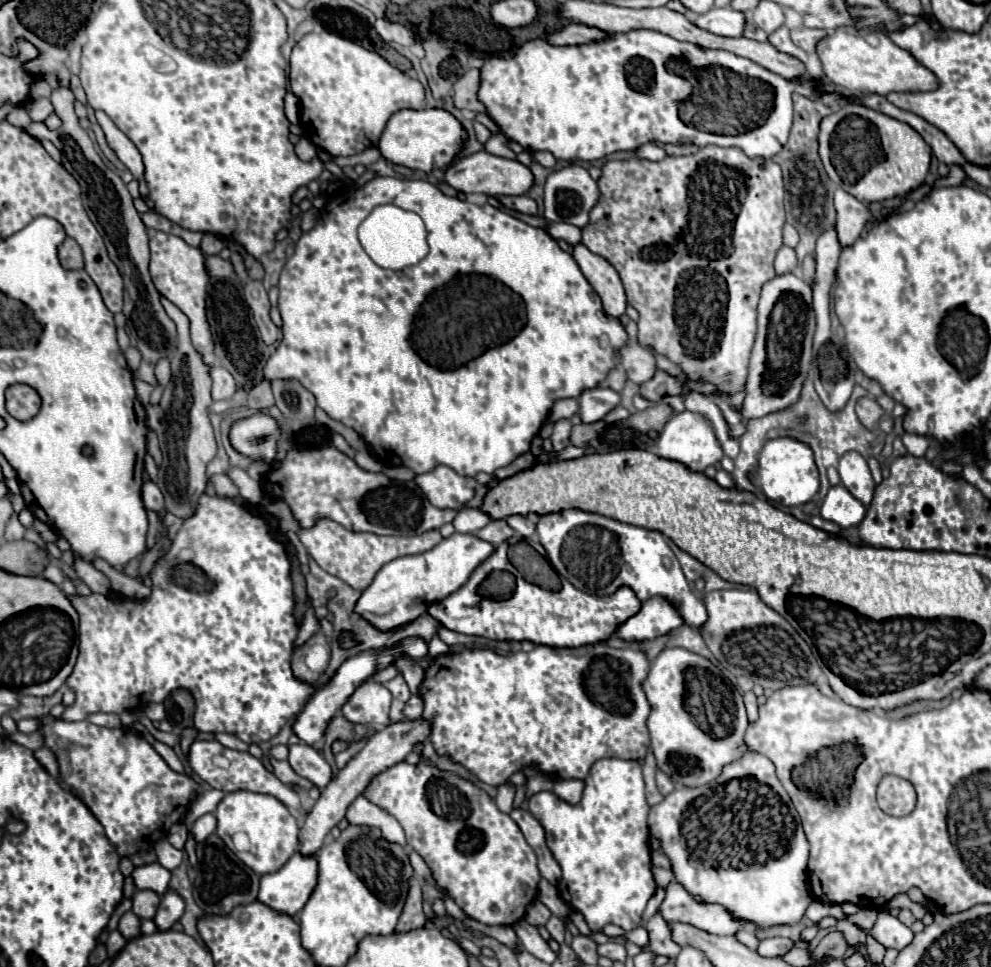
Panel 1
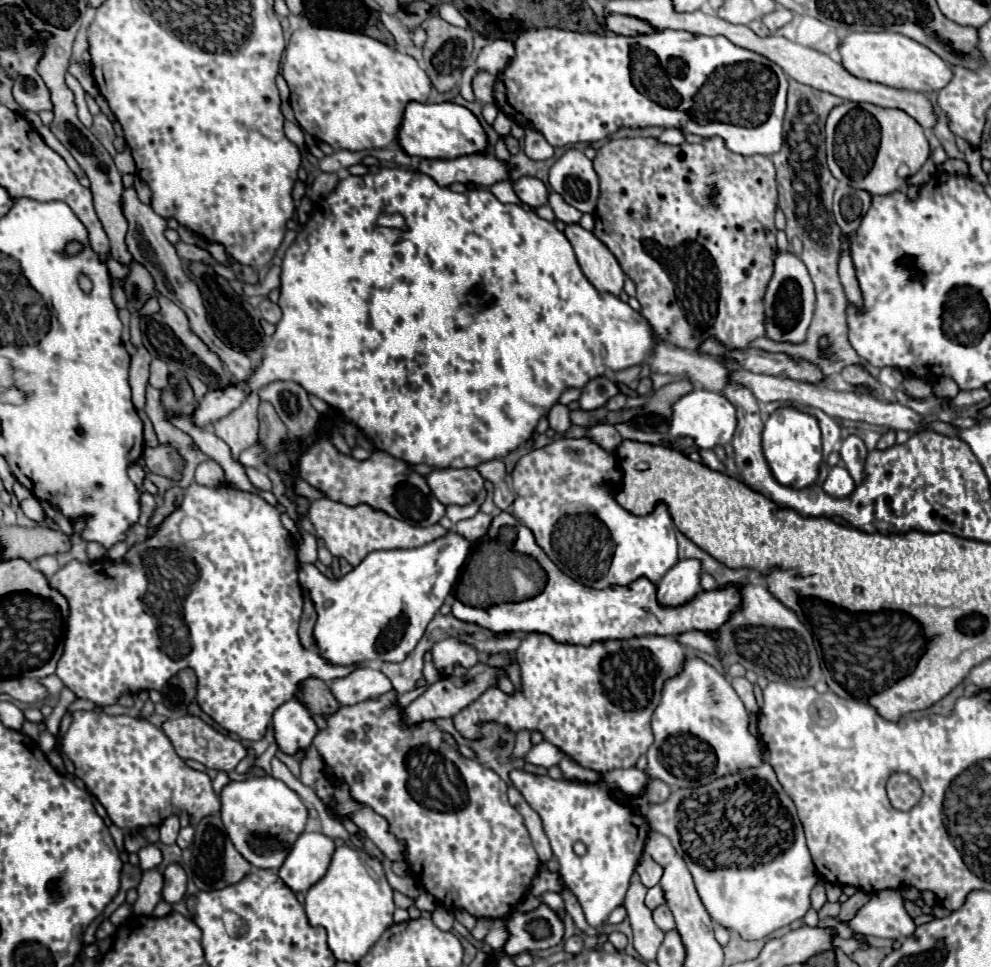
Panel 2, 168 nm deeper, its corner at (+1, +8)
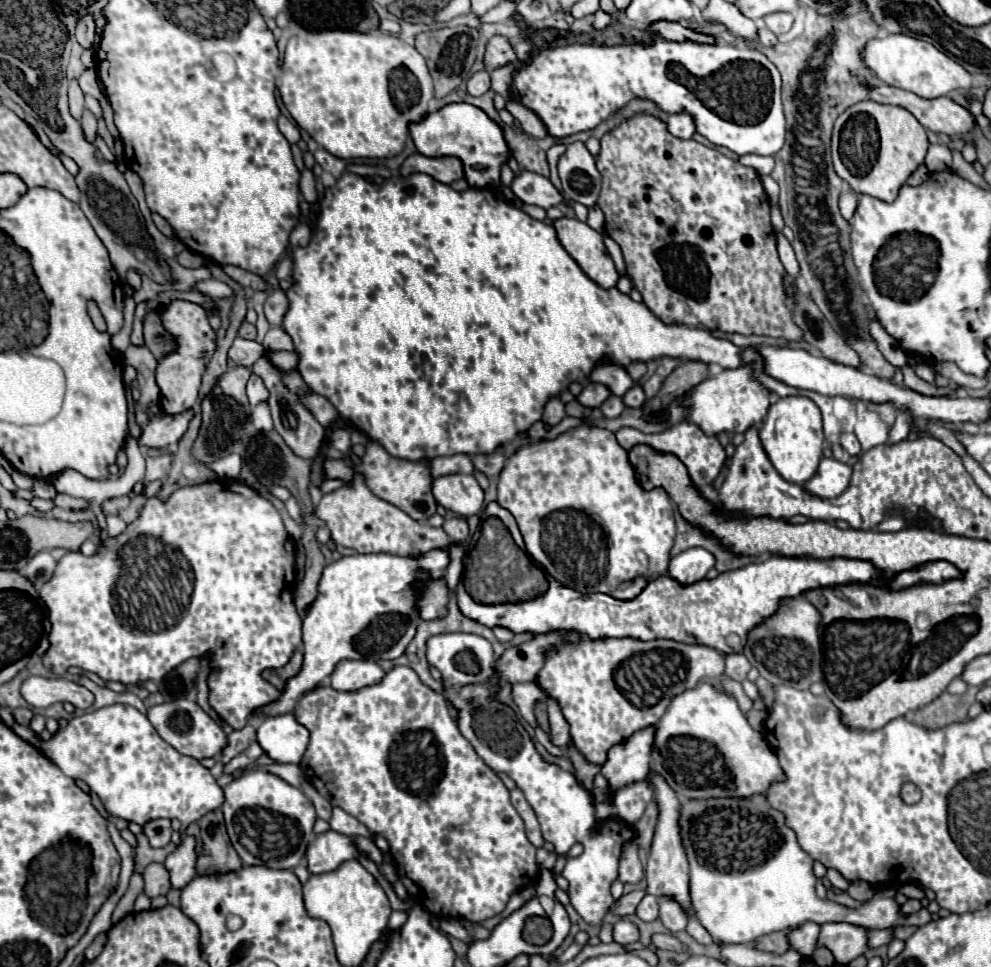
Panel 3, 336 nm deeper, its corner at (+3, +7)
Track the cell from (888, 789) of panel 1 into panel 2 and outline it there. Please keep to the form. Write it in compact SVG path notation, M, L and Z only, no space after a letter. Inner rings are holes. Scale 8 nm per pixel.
M892 774L888 780L888 798L898 810L910 810L920 802L922 788L910 774Z

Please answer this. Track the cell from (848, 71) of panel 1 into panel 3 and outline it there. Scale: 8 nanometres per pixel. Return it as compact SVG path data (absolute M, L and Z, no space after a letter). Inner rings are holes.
M884 35L870 39L870 43L866 43L866 47L862 49L862 61L880 81L892 87L912 91L926 99L942 97L952 89L972 87L972 75L964 71L956 61L940 53L934 45L908 35Z

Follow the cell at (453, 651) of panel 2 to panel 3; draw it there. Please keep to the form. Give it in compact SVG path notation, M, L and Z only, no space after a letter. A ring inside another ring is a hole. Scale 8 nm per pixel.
M444 633L430 637L426 647L428 663L438 667L442 673L446 699L450 699L458 709L460 733L472 743L476 753L490 769L506 773L514 779L518 789L522 789L526 801L532 805L538 817L544 841L550 841L558 855L568 855L574 843L584 845L582 855L566 859L562 875L570 883L568 895L578 915L590 925L600 925L614 903L610 885L618 879L618 859L622 847L626 841L634 839L634 831L616 819L604 819L598 823L590 791L586 791L572 773L544 763L516 713L506 705L490 701L490 695L500 687L500 683L494 679L492 671L492 645L484 637L470 633Z

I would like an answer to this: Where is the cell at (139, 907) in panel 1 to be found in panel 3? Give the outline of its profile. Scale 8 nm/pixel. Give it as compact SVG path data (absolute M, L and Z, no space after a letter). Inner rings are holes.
M152 863L146 867L144 875L144 893L154 899L158 895L166 895L170 891L170 879L168 879L168 871L164 869L164 865Z

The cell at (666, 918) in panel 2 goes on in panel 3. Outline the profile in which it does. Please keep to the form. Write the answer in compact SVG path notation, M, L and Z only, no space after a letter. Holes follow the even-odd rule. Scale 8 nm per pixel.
M646 895L638 909L636 909L636 915L642 919L642 921L656 921L658 919L658 899L654 895Z

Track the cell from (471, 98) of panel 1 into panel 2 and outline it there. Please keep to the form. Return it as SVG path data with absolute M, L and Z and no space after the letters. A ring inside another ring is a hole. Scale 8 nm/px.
M478 72L472 80L472 88L474 88L474 96L476 100L488 104L494 102L494 84L496 84L496 76L488 74L488 72Z

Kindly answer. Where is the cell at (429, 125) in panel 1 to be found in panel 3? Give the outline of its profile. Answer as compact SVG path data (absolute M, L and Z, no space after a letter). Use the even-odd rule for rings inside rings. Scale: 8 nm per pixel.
M468 103L444 105L440 111L428 113L422 121L410 123L410 137L418 153L426 157L458 157L464 163L464 173L470 187L500 185L500 165L506 161L510 151L500 127L482 109Z

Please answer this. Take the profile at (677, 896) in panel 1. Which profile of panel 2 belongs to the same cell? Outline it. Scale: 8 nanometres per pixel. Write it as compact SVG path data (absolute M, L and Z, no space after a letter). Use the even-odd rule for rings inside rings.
M652 886L652 888L648 888L648 894L646 894L644 904L646 904L650 910L654 910L654 908L660 906L660 904L664 904L664 892L660 890L660 886Z

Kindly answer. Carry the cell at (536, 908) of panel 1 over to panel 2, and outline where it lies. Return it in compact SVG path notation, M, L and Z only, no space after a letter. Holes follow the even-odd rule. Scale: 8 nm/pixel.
M544 892L542 902L552 906L552 910L562 910L564 908L564 900L562 900L562 896L558 892Z

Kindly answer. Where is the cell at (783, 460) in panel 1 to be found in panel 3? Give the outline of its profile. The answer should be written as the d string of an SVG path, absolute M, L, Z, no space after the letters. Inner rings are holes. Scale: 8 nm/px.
M784 397L778 399L764 419L764 427L760 429L762 447L772 461L774 469L790 483L806 483L818 469L822 459L822 417L820 409L808 397Z

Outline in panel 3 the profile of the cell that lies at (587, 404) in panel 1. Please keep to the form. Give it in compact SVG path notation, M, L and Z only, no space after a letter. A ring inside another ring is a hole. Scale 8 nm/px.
M588 381L582 393L578 395L578 403L582 403L584 407L600 407L608 397L610 397L610 389L606 385Z

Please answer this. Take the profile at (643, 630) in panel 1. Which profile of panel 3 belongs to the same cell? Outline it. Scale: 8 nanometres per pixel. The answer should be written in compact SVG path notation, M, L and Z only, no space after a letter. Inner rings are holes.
M692 547L682 551L670 561L668 575L676 579L680 585L692 585L696 581L702 581L708 573L708 569L714 567L714 557L706 549Z

